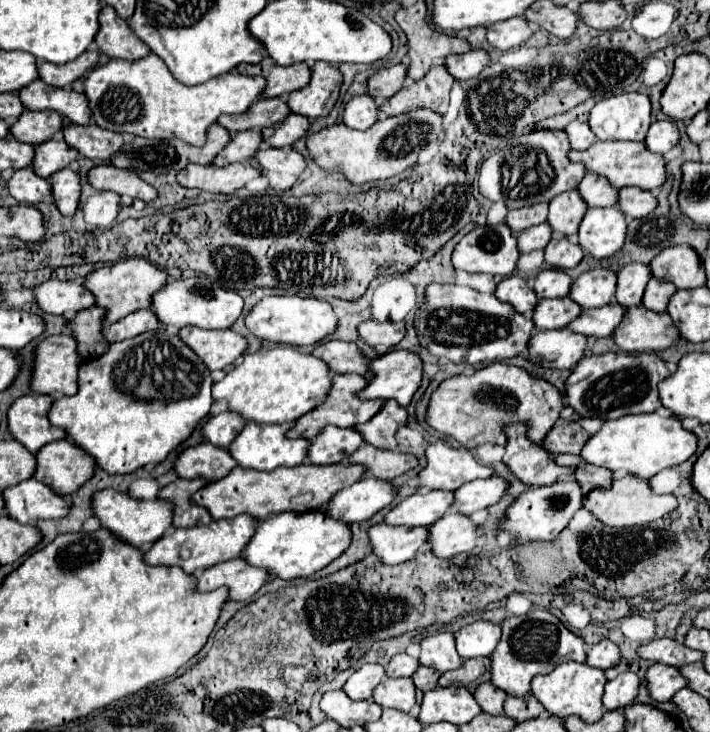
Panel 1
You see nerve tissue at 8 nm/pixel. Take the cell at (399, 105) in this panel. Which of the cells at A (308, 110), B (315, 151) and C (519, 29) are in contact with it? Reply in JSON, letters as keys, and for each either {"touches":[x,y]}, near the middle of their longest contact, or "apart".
{"A":"apart","B":{"touches":[412,109]},"C":"apart"}

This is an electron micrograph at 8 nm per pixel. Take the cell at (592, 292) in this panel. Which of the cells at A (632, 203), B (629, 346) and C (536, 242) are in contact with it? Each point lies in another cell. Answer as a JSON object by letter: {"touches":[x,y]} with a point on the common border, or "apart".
{"A":"apart","B":"apart","C":"apart"}

